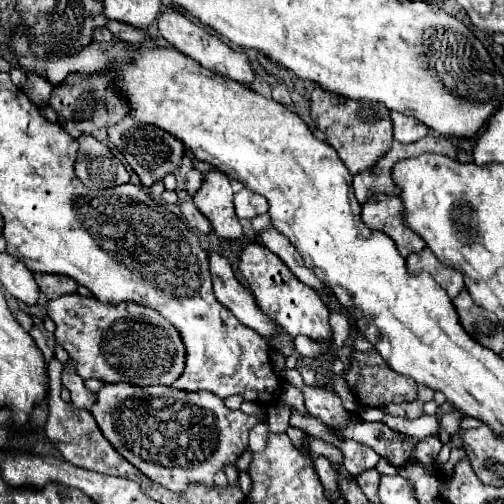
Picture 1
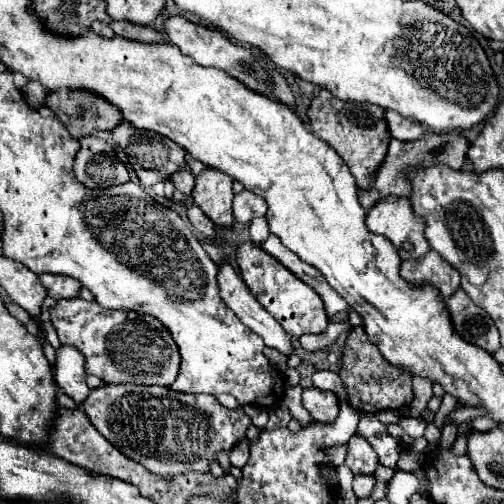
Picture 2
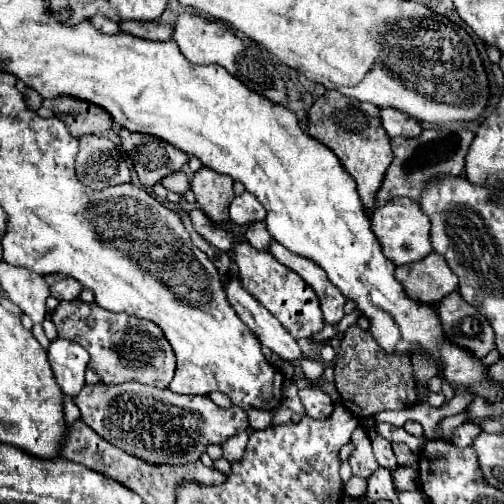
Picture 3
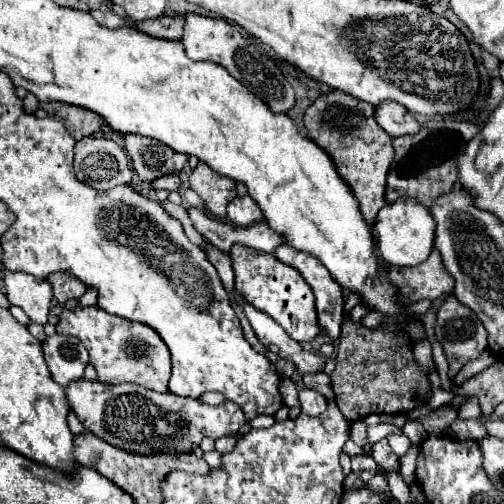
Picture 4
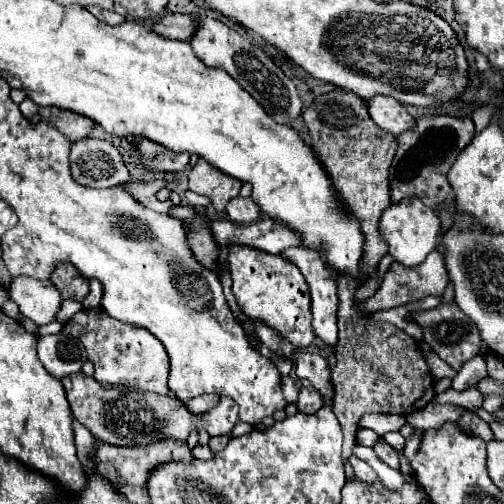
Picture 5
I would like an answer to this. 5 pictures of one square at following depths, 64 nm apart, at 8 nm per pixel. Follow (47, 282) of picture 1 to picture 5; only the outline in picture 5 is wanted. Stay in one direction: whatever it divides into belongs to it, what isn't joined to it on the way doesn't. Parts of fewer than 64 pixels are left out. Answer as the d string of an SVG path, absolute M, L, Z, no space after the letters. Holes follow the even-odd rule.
M54 272L50 280L52 280L52 282L54 282L54 286L58 288L58 292L60 292L62 300L72 298L72 300L78 300L78 302L80 302L80 300L88 294L88 280L86 280L86 278L82 278L80 274L78 274L78 276L74 276L72 280L62 280L62 278Z

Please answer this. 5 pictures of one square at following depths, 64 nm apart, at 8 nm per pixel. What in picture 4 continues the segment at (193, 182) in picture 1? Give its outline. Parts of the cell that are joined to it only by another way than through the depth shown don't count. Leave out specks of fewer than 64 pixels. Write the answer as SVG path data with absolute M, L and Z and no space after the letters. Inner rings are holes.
M168 174L168 176L162 176L162 178L154 180L150 186L152 186L154 190L160 190L160 188L164 188L164 190L180 190L182 180L180 180L180 176L176 176L176 174Z

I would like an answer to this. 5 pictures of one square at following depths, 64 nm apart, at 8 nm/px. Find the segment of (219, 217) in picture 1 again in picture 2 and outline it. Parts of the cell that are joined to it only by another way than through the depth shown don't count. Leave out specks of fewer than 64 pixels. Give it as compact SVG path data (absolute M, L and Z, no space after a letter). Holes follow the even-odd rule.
M208 168L196 176L192 200L220 228L230 228L234 224L232 198L232 178L228 174Z

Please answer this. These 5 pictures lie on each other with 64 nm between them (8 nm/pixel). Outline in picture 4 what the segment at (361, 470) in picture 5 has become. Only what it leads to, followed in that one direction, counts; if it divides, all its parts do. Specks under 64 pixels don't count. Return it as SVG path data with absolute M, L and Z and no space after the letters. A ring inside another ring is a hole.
M370 454L352 456L352 472L354 472L360 480L368 482L368 480L376 474L376 470L378 470L378 464L372 460Z

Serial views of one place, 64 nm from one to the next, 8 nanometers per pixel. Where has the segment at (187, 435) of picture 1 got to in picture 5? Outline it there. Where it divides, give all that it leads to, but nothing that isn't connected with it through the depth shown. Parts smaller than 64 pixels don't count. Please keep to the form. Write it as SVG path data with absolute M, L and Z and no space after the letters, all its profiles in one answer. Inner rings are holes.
M82 372L64 378L62 386L66 390L74 418L82 426L86 426L94 434L94 438L112 446L142 446L166 438L188 442L190 432L200 432L200 430L206 430L210 436L222 436L230 434L236 422L240 420L238 408L232 398L220 398L220 402L212 410L204 414L194 414L176 396L168 394L160 396L160 394L140 392L138 388L100 384L92 376L86 376Z

